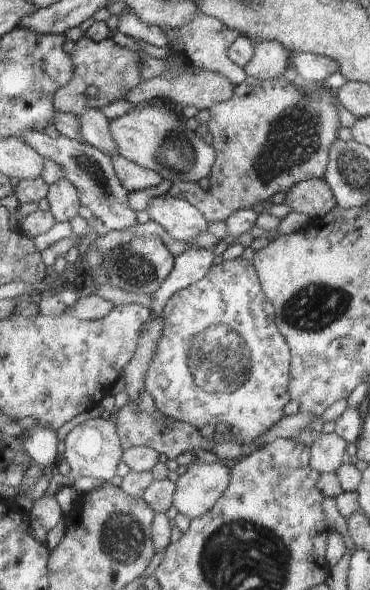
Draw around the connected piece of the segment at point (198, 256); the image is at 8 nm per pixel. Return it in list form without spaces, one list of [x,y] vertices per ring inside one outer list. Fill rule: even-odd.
[[[189,247],[174,258],[173,270],[152,295],[149,310],[151,318],[162,318],[167,301],[179,290],[199,282],[213,265],[213,253],[209,249]]]

